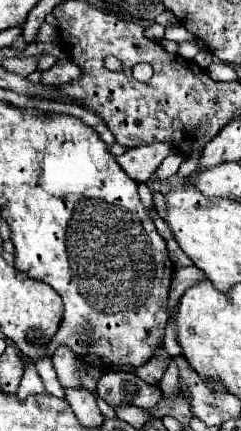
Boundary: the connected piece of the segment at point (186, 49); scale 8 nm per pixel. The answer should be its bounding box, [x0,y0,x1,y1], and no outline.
[178,42,200,60]

